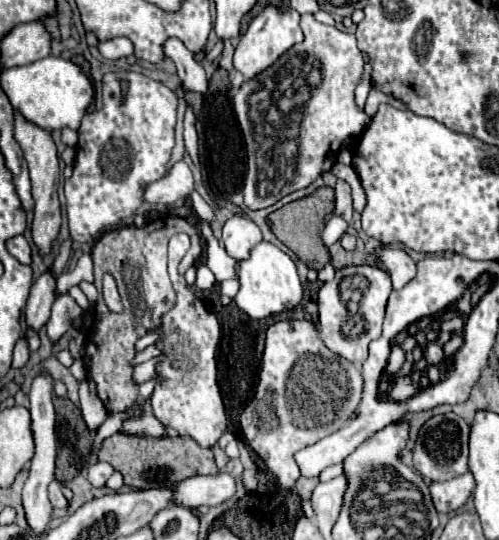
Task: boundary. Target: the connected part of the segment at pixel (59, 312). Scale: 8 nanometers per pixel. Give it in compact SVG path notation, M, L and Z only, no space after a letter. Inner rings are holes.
M61 295L59 299L55 299L53 309L51 309L51 317L47 321L49 339L57 341L81 313L83 311L79 309L79 305L75 303L75 299L71 295Z

